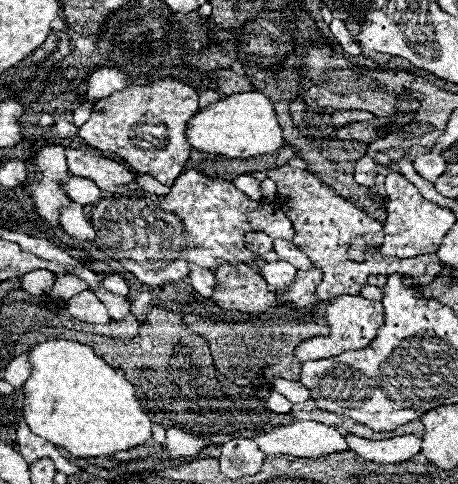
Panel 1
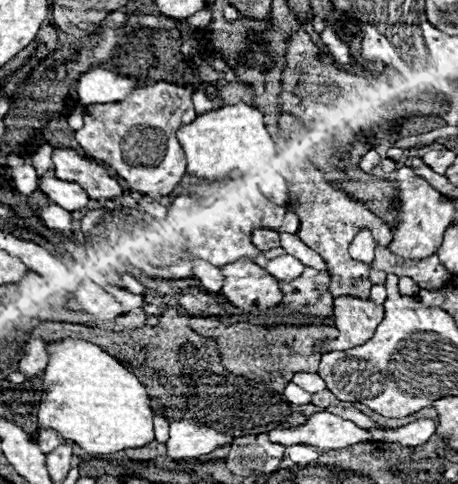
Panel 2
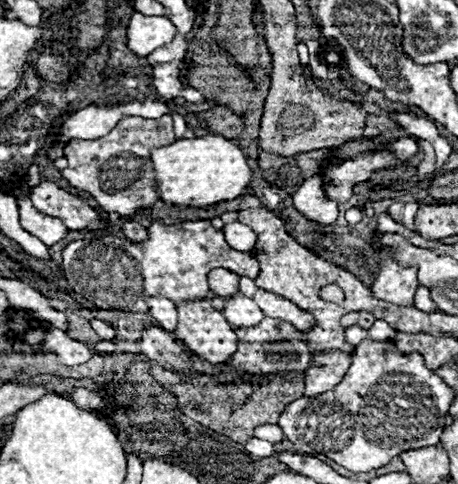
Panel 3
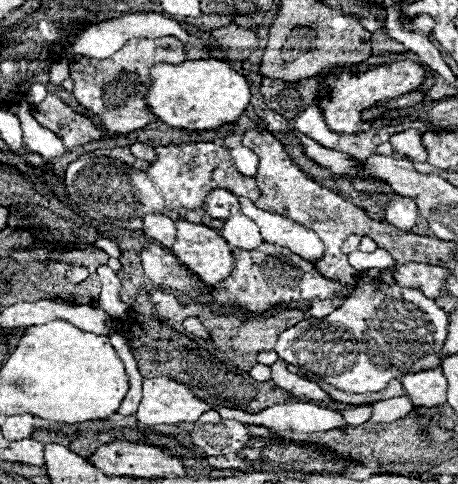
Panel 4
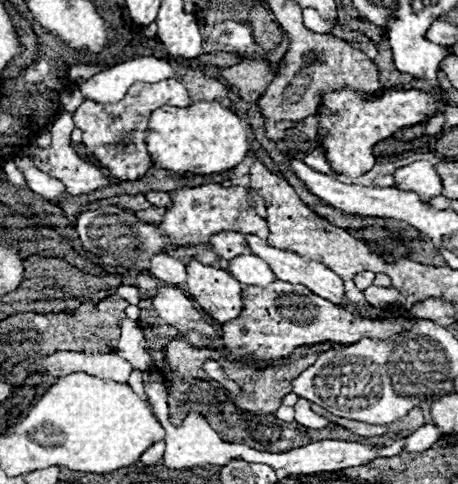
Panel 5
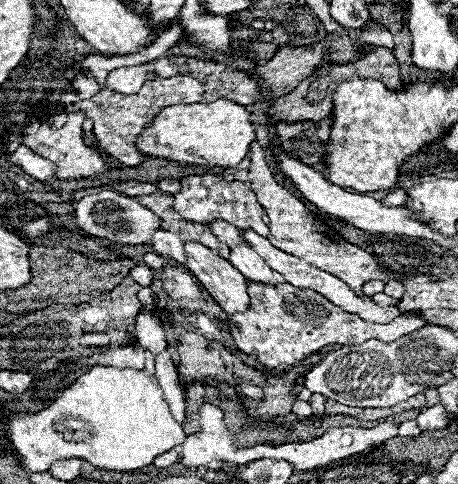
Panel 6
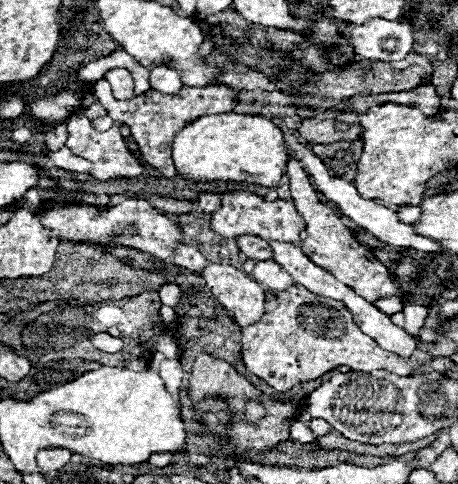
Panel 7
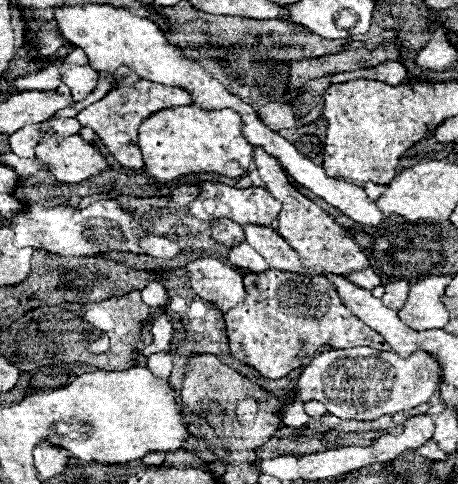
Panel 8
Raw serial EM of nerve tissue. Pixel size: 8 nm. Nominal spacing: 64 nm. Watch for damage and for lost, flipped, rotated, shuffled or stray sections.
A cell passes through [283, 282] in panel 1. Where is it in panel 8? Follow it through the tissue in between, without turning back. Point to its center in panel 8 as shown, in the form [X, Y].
[242, 256]

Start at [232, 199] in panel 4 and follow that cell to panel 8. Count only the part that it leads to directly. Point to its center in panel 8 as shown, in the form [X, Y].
[224, 232]

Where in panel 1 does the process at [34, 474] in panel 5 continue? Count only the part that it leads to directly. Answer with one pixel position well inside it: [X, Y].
[43, 471]

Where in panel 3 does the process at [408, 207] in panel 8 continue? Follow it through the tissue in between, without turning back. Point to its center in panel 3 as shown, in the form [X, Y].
[404, 213]

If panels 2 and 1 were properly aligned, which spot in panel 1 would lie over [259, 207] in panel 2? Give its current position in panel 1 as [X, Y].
[249, 209]

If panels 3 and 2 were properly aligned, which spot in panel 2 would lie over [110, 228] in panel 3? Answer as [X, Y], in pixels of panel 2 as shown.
[130, 202]

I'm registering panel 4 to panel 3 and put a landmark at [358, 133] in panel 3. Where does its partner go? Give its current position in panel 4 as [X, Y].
[363, 58]

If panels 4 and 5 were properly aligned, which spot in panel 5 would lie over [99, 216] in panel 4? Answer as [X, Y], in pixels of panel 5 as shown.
[113, 263]

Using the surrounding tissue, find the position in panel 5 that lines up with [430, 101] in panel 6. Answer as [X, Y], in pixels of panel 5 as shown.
[410, 97]

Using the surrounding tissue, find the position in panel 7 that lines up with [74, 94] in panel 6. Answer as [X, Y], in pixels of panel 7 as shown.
[111, 94]

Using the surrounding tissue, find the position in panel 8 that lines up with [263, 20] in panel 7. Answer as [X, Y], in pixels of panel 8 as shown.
[219, 8]

